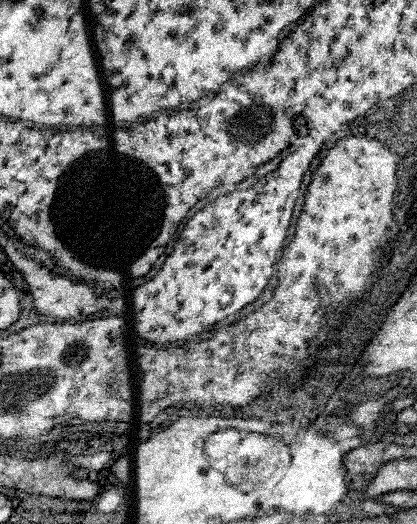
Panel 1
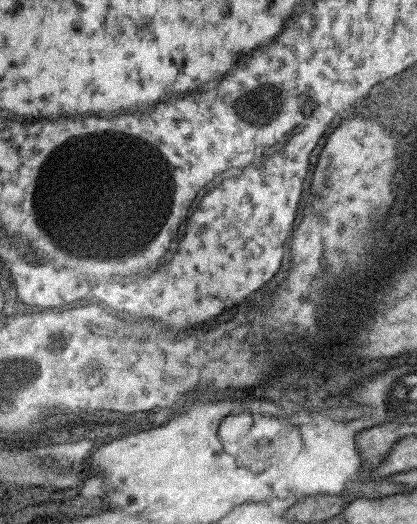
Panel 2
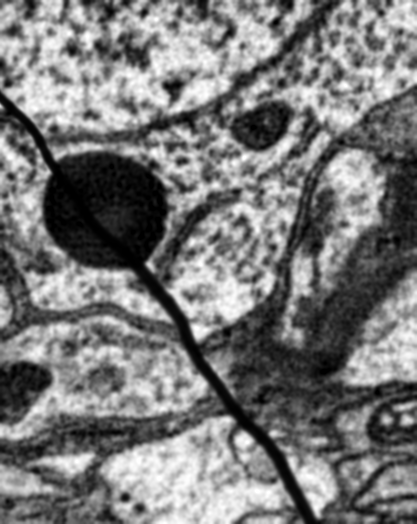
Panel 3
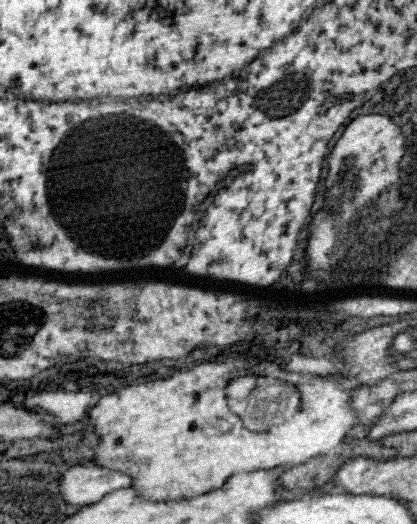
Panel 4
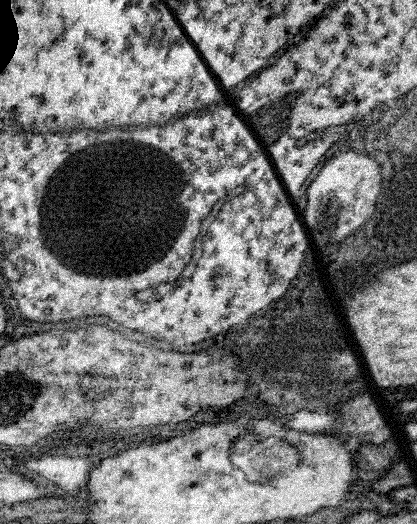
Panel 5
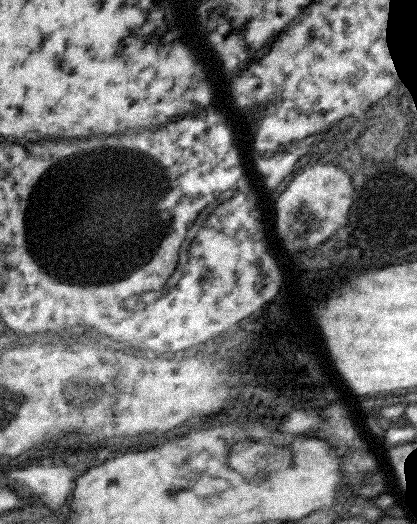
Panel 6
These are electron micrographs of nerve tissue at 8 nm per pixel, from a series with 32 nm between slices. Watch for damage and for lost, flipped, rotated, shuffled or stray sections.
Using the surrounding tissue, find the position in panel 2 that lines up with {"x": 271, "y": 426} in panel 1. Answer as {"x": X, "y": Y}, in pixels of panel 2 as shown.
{"x": 283, "y": 407}

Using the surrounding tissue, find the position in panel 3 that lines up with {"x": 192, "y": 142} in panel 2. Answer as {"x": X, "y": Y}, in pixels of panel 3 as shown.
{"x": 185, "y": 165}

